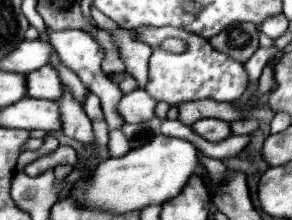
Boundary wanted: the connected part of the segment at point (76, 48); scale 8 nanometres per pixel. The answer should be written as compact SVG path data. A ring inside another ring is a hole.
M48 30L48 34L50 34L50 44L52 44L52 46L56 48L56 52L60 54L60 60L80 76L82 84L84 84L92 94L96 94L96 96L100 98L100 104L102 104L102 110L104 110L104 118L106 118L106 122L108 122L108 130L118 130L118 128L122 128L124 120L122 120L122 116L118 116L118 100L122 100L122 92L120 92L118 84L112 82L112 80L100 70L100 64L102 64L102 60L104 60L106 50L98 44L98 40L94 40L94 36L90 36L88 32L82 32L82 30L62 30L62 32L52 32L52 30Z

